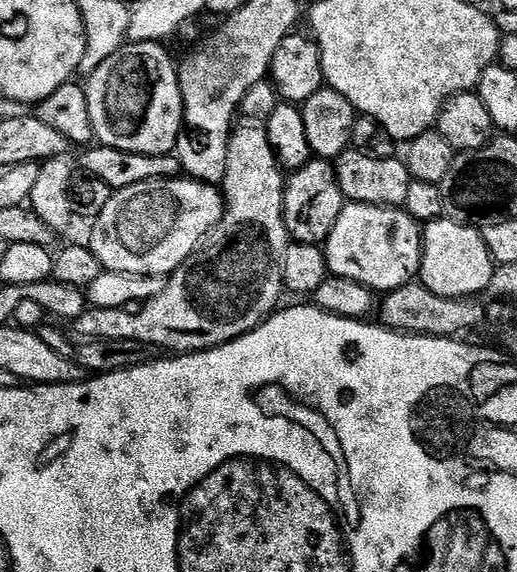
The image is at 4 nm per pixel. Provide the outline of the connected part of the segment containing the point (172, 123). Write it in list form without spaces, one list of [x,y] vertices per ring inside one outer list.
[[[148,40],[142,44],[126,43],[118,52],[111,54],[103,66],[88,73],[89,84],[84,85],[87,94],[87,110],[91,110],[93,135],[106,148],[127,150],[131,154],[151,154],[168,156],[176,149],[185,124],[183,94],[177,77],[178,61],[173,61],[171,53],[161,42]]]

